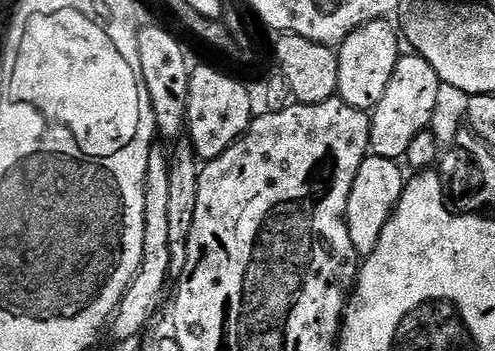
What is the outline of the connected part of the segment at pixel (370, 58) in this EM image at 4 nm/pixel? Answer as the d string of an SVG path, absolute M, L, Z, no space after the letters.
M373 20L354 31L348 39L342 41L337 49L340 66L340 82L338 96L348 106L359 108L369 113L384 98L384 90L388 90L388 82L392 82L392 74L396 70L396 62L400 55L400 36L393 23L386 20Z

